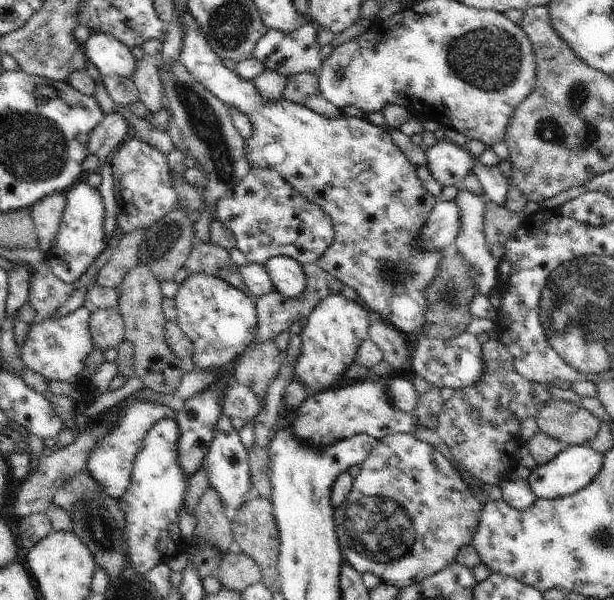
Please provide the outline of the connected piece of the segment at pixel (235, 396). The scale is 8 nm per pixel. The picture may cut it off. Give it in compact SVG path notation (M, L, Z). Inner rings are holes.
M232 383L222 400L222 412L230 419L251 420L262 408L262 400L250 388L239 383Z

